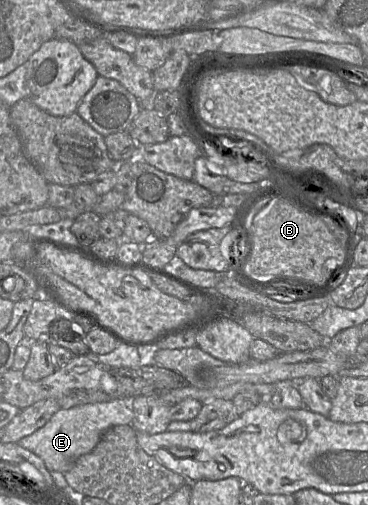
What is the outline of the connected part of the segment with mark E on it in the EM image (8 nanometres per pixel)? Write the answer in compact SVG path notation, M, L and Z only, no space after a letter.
M122 397L106 402L60 409L43 427L20 439L17 443L39 456L49 471L65 473L72 468L80 456L90 453L96 447L105 431L117 425L130 425L133 416L129 400Z

